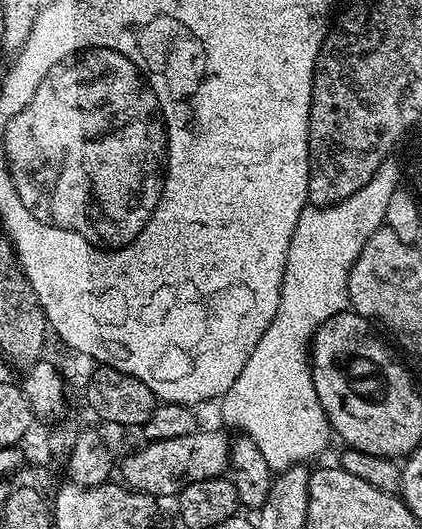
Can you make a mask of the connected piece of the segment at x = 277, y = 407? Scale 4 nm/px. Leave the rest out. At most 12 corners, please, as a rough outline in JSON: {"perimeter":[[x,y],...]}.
{"perimeter":[[402,169],[302,210],[280,307],[222,417],[275,471],[332,430],[310,374],[316,331],[350,304],[348,275]]}

